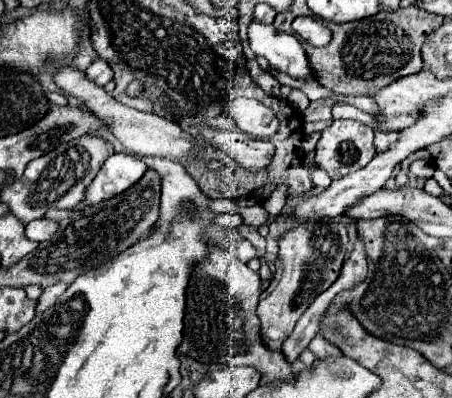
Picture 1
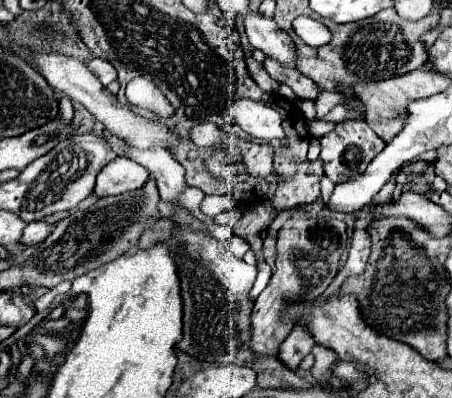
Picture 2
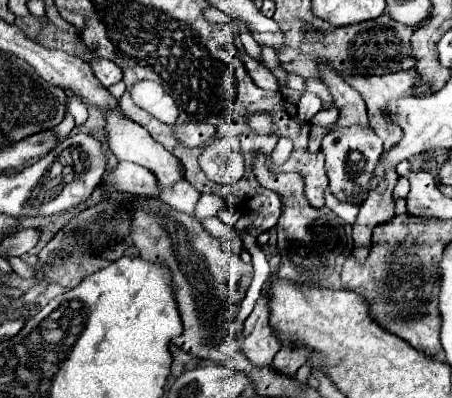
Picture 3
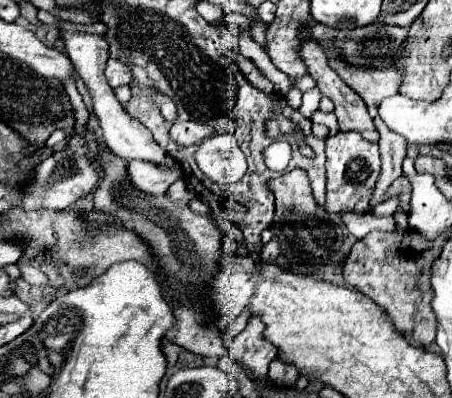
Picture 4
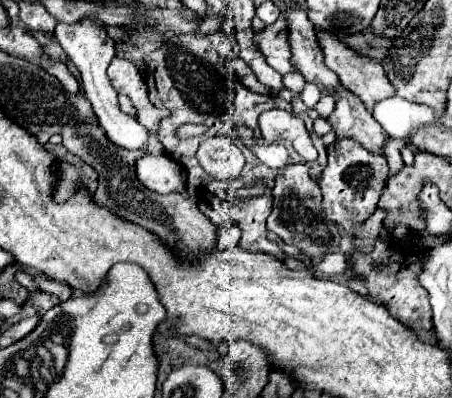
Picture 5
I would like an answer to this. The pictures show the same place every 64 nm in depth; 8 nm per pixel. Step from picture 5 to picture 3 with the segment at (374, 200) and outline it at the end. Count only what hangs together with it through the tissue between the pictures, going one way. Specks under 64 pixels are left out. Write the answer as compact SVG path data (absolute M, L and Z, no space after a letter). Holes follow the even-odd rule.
M336 128L322 140L322 152L326 156L326 174L330 180L330 192L340 202L350 202L360 190L364 190L374 174L374 168L382 154L380 138L370 128Z

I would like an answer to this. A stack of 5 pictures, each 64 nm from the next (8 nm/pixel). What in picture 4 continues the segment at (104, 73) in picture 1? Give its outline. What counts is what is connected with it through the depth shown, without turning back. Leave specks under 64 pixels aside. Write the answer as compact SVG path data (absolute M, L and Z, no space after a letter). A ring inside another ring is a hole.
M108 60L108 82L112 88L118 86L130 86L132 84L132 70L130 66L118 62L118 60Z

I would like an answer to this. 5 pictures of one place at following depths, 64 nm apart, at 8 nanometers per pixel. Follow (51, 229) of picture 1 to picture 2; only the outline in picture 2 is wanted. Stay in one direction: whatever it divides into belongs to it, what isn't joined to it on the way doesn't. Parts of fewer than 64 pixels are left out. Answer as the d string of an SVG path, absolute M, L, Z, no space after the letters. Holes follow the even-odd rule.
M30 222L24 228L20 244L24 244L24 246L36 246L36 244L40 244L48 236L48 230L50 230L50 224L46 224L46 222Z

